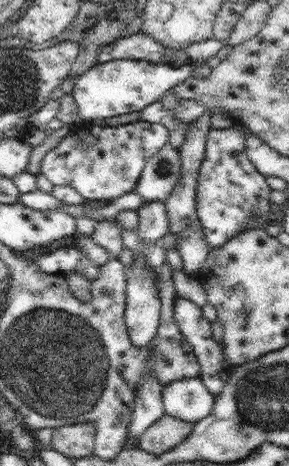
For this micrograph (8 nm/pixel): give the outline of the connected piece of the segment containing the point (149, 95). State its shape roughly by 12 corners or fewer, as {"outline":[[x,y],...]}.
{"outline":[[215,59],[97,62],[72,95],[84,122],[141,111]]}

